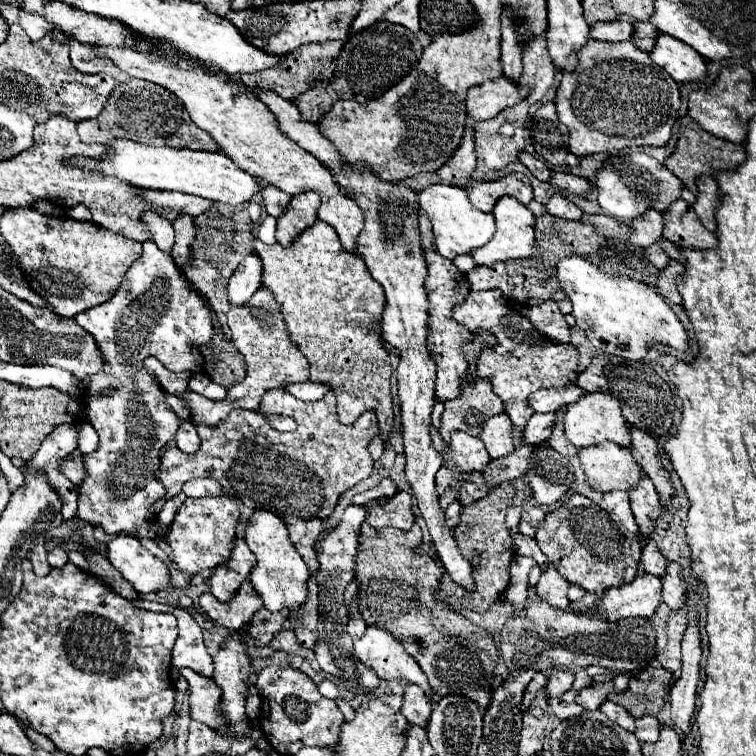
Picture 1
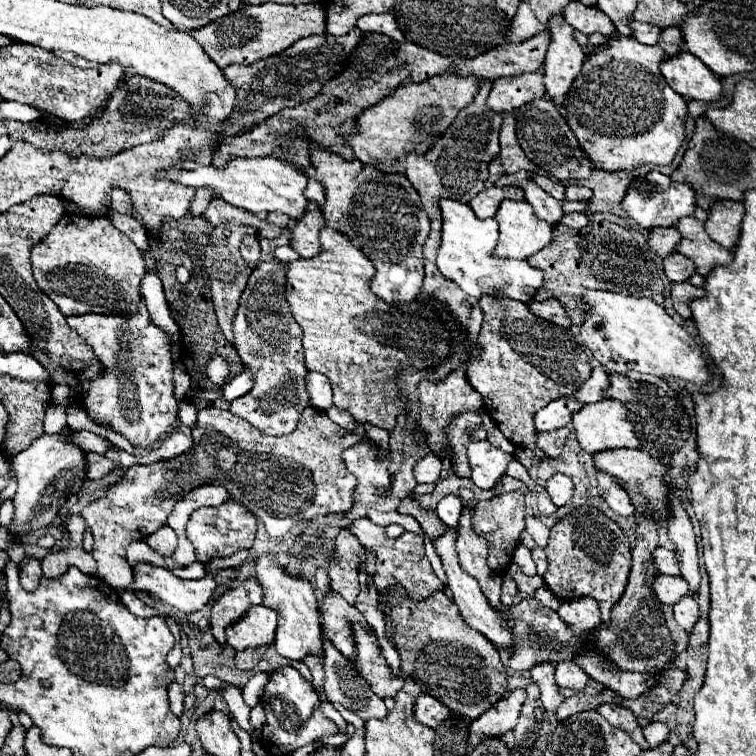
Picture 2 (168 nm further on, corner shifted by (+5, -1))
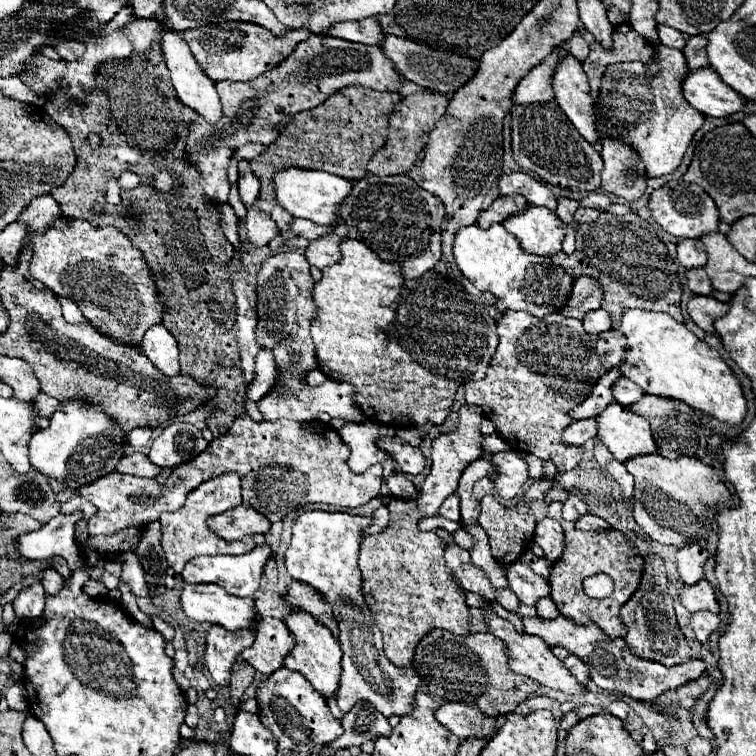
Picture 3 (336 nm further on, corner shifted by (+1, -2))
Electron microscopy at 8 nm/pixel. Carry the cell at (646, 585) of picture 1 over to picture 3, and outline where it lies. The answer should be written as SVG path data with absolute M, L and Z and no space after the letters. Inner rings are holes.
M700 580L694 586L684 586L680 590L680 602L690 612L700 612L700 610L708 610L708 612L714 612L714 614L720 612L720 604L718 604L714 588L708 580Z

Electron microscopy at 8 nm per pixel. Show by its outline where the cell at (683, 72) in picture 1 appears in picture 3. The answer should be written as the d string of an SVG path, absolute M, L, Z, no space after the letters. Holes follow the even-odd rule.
M700 68L692 70L684 84L684 98L704 116L714 118L726 118L730 114L742 112L746 100L734 92L728 84L722 82L722 78L712 68Z

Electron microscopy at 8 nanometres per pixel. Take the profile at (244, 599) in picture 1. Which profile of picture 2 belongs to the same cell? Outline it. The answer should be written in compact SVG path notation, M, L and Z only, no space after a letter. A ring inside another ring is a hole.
M252 605L236 625L228 627L226 641L236 651L242 651L246 647L258 647L258 645L270 645L274 641L274 629L276 629L276 611L268 609L266 605Z

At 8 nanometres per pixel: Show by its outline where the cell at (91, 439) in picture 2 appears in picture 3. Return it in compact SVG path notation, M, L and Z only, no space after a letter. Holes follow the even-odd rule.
M140 428L140 430L132 430L128 434L128 444L132 446L146 446L152 438L152 428Z

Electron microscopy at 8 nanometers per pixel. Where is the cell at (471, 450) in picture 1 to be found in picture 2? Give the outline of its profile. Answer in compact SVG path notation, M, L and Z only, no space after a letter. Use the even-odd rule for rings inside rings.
M488 439L468 443L466 451L468 451L470 469L472 469L472 481L480 489L492 489L494 483L500 479L500 475L506 473L510 455L494 447Z

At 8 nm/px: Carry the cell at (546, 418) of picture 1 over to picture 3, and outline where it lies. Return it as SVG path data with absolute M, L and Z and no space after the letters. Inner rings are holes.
M612 368L608 370L594 386L592 394L586 398L584 404L576 406L570 414L574 420L582 420L582 418L594 418L596 414L600 414L602 410L606 410L606 406L610 406L612 402L616 402L614 394L612 394L612 386L622 378L620 370Z

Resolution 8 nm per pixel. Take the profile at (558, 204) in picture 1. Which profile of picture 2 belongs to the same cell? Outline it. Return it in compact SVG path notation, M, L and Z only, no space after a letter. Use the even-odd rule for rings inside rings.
M568 213L562 217L562 221L566 227L574 227L574 229L580 229L584 225L588 225L588 215L586 213Z

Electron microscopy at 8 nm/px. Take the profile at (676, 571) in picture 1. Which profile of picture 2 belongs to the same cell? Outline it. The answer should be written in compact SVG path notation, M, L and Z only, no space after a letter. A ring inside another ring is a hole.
M692 595L688 597L680 597L680 601L674 605L674 619L678 621L678 625L686 631L694 629L694 623L698 621L698 603Z

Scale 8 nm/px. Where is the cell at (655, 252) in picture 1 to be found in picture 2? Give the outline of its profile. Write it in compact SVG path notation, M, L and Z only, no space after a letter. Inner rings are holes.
M674 253L672 257L664 259L662 263L664 263L664 273L670 281L688 281L690 273L694 271L694 263L680 253Z

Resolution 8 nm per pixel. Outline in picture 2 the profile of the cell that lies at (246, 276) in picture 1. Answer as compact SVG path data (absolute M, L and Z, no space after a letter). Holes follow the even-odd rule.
M246 235L242 245L240 245L240 255L244 259L244 263L248 265L250 271L256 269L256 263L260 263L260 243L256 237L252 235Z

